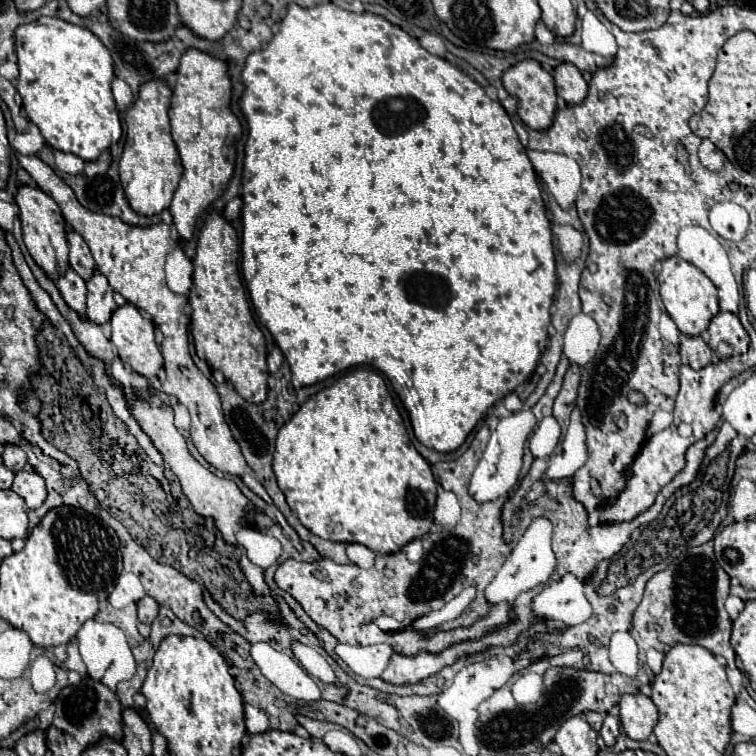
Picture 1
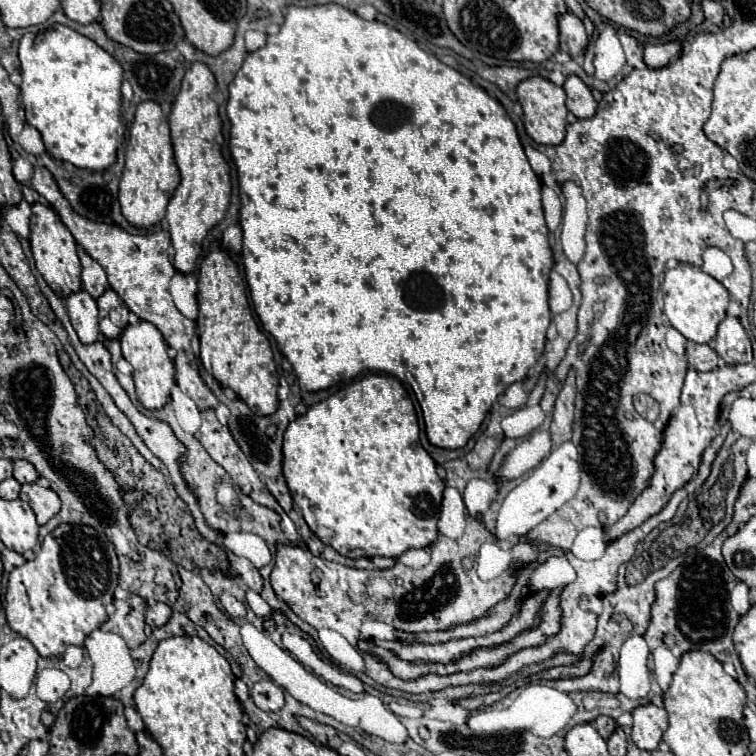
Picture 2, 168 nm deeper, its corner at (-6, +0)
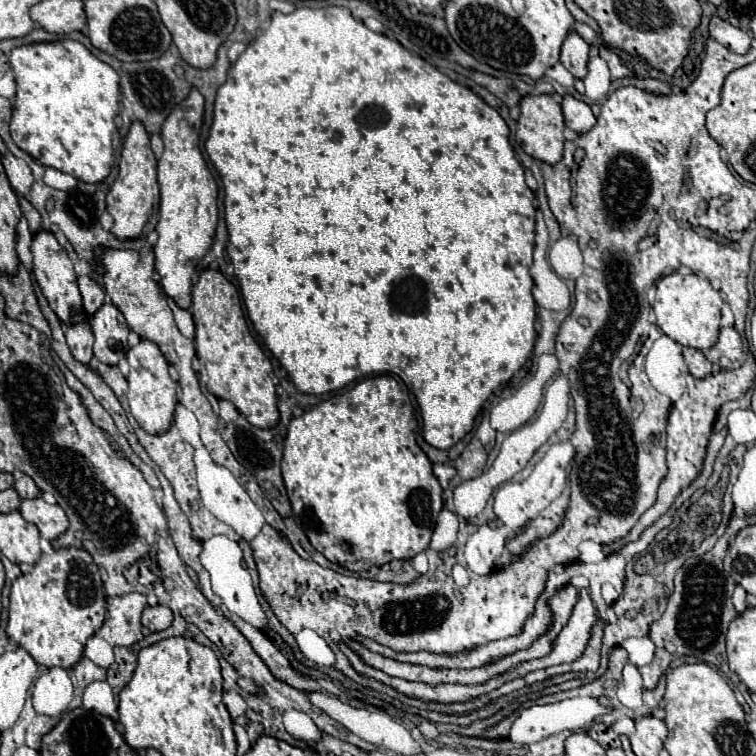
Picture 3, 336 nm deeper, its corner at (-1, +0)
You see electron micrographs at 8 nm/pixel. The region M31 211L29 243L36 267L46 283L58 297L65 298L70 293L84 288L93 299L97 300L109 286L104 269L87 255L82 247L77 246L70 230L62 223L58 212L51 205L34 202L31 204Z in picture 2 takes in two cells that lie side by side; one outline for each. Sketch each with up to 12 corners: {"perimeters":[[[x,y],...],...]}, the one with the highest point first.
{"perimeters":[[[31,204],[36,267],[65,298],[82,288],[76,240],[51,205]],[[80,246],[82,288],[97,300],[109,286],[106,272]]]}

